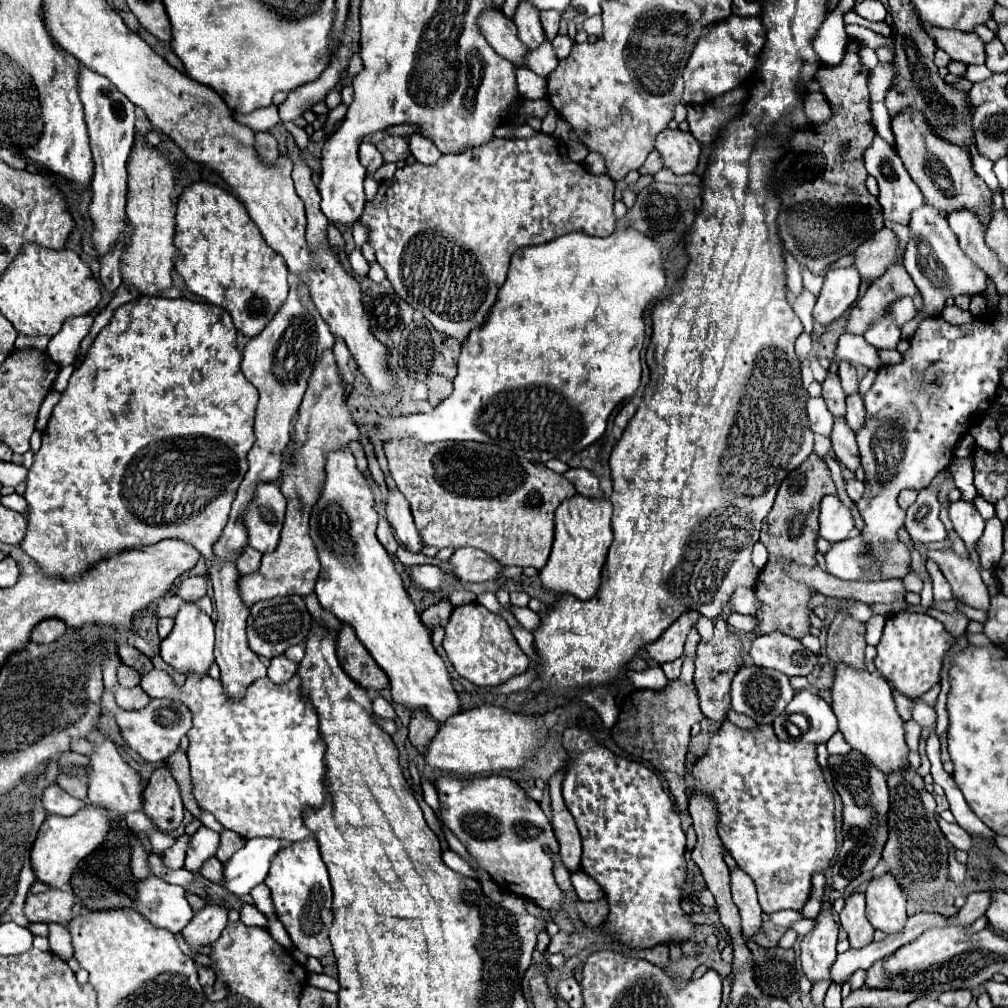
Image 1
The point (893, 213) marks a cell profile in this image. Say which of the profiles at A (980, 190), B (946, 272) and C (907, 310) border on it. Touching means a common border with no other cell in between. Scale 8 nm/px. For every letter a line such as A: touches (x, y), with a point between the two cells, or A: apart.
A: touches (910, 176)
B: touches (913, 212)
C: apart

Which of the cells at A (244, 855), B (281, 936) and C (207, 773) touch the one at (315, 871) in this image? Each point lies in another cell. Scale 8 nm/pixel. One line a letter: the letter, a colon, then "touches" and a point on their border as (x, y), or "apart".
A: touches (272, 862)
B: touches (286, 931)
C: touches (300, 839)

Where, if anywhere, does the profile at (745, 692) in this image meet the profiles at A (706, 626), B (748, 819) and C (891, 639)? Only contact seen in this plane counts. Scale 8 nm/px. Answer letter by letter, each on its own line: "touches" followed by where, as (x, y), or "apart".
A: apart
B: touches (764, 723)
C: apart

